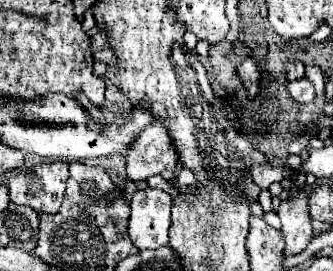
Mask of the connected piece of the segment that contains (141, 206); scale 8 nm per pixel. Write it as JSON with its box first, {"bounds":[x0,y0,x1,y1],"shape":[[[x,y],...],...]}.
{"bounds":[129,189,171,249],"shape":[[[161,189],[137,191],[131,199],[129,239],[137,249],[167,245],[171,227],[171,197]]]}

